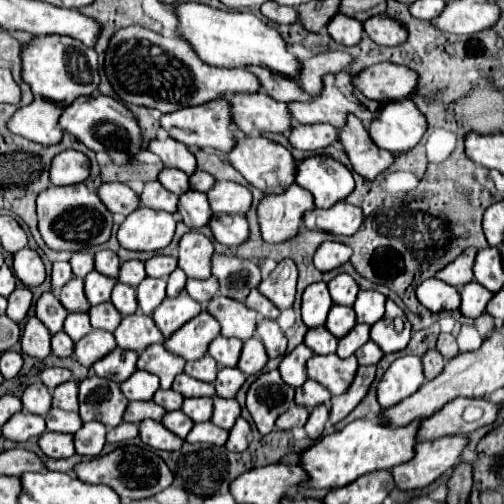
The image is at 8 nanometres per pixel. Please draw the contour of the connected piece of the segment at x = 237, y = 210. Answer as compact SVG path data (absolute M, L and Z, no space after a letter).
M216 182L216 188L208 192L210 206L216 214L246 214L252 206L252 192L236 182Z

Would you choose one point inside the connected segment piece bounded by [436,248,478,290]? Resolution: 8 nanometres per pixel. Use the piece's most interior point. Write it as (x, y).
(459, 273)

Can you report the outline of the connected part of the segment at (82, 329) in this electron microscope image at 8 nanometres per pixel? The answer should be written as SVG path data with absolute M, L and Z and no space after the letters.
M68 314L66 322L64 322L64 332L66 332L74 342L82 340L90 330L92 330L92 326L90 326L88 314Z

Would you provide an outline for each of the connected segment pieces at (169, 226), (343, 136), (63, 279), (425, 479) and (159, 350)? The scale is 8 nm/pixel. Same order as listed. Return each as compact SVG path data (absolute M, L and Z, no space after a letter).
M140 206L138 212L132 212L118 230L118 242L126 248L126 250L138 250L138 252L156 252L166 248L172 238L174 238L174 230L176 230L176 218L170 212L156 212L152 208L144 208Z
M348 116L348 124L340 130L340 142L348 152L352 168L370 182L394 164L396 156L380 150L372 142L368 128L360 120L356 120L356 116Z
M56 262L52 268L52 292L58 294L60 288L74 276L72 268L68 262Z
M462 434L420 442L416 456L408 464L400 464L392 470L396 486L402 490L418 490L432 484L460 462L468 442L470 438Z
M162 344L148 346L138 358L138 370L146 370L160 378L160 386L168 390L178 374L184 372L186 360L168 352Z

